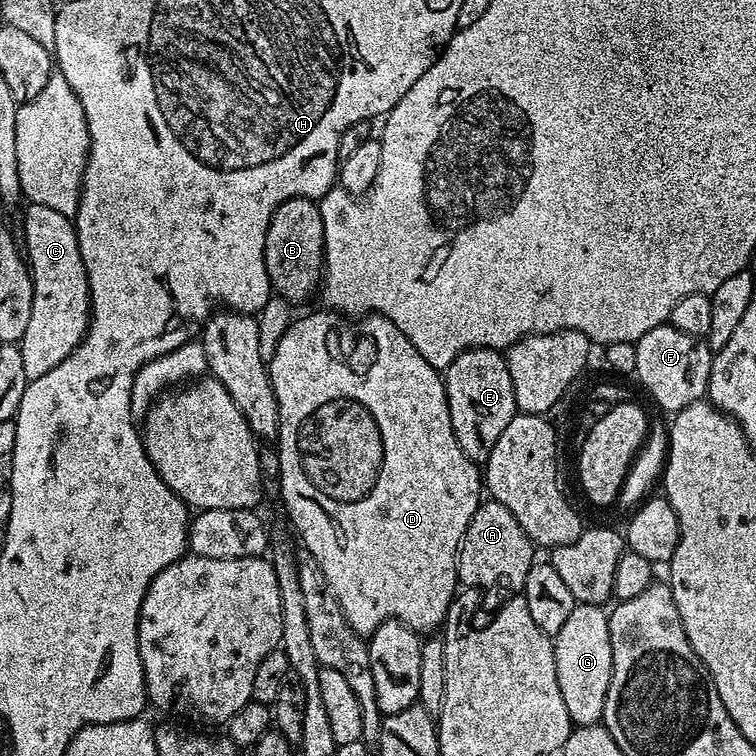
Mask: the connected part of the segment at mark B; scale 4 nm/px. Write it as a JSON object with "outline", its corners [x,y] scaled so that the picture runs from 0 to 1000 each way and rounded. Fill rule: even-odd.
{"outline":[[[402,259],[384,262],[362,278],[352,304],[349,345],[361,382],[382,399],[402,397],[426,376],[429,357],[429,295],[422,269]]]}

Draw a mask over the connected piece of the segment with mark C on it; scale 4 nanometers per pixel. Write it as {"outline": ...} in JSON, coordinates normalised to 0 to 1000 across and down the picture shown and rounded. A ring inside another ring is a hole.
{"outline":[[[54,269],[37,270],[29,291],[29,325],[45,384],[38,430],[24,452],[37,503],[63,495],[106,455],[116,435],[118,373],[94,287]]]}

